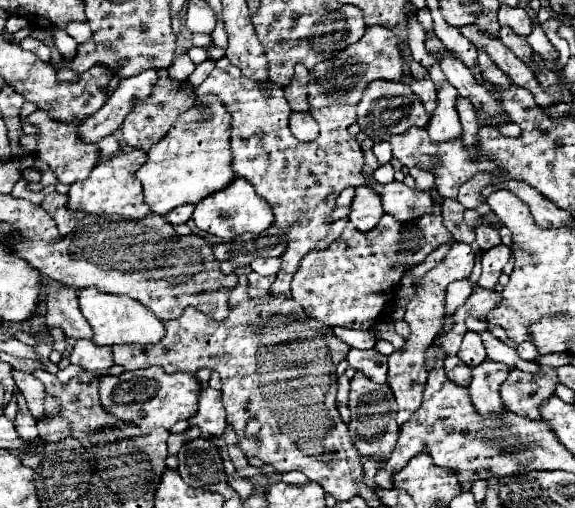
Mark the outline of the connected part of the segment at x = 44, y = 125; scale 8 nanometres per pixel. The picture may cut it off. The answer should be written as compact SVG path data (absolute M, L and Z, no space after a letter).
M34 112L28 116L28 124L38 128L38 144L36 144L36 158L46 162L54 174L58 176L60 182L64 184L74 184L78 180L86 180L90 176L90 170L98 164L100 154L96 150L94 144L84 144L82 140L78 140L78 126L74 124L56 124L54 120L48 120L48 116L44 116L44 112Z

